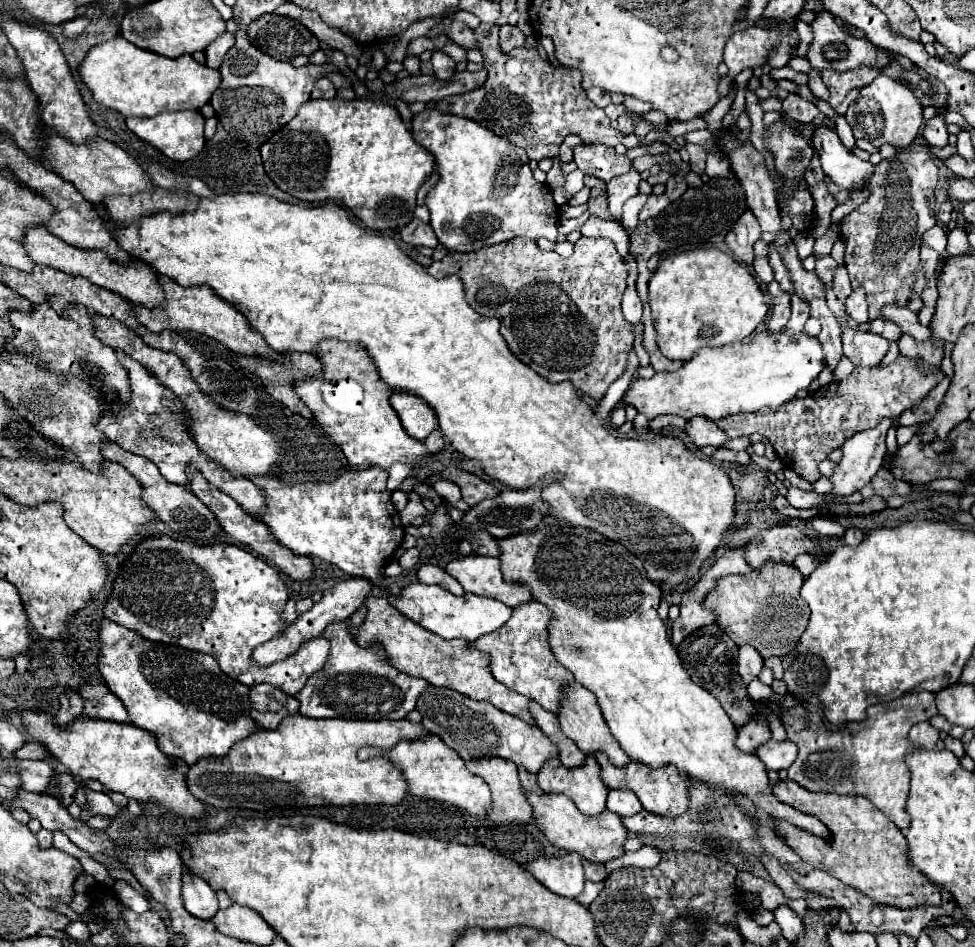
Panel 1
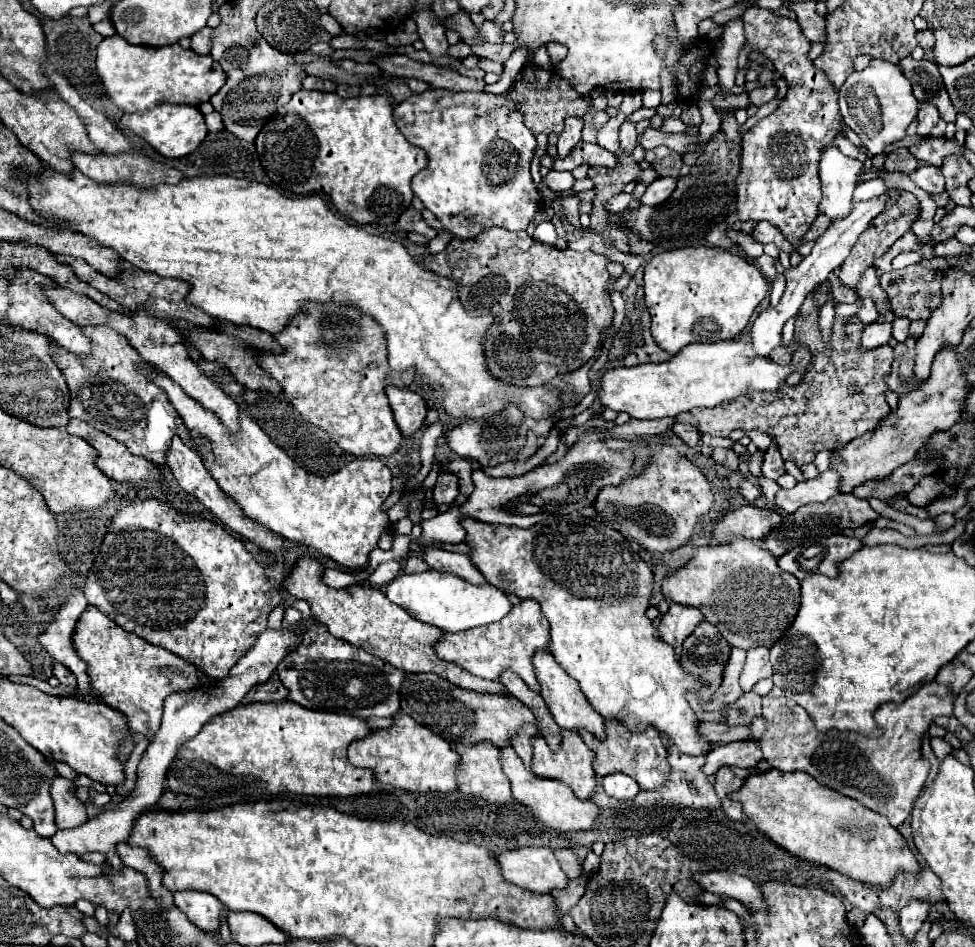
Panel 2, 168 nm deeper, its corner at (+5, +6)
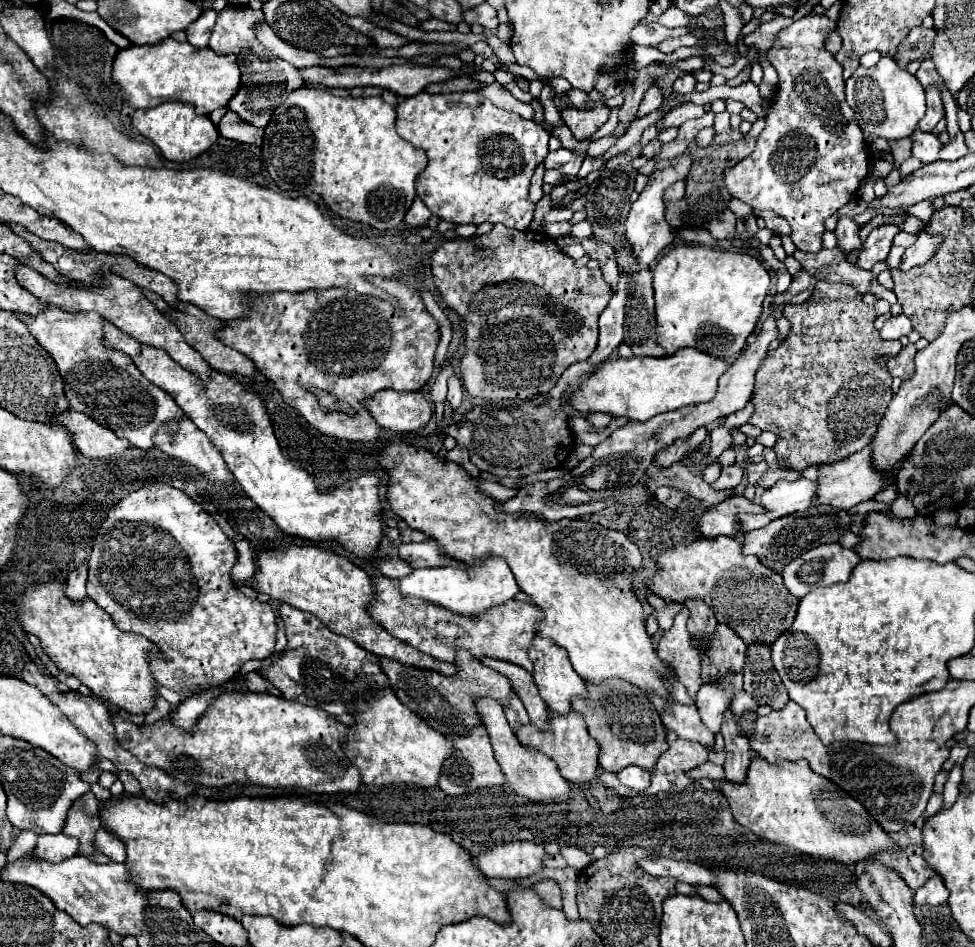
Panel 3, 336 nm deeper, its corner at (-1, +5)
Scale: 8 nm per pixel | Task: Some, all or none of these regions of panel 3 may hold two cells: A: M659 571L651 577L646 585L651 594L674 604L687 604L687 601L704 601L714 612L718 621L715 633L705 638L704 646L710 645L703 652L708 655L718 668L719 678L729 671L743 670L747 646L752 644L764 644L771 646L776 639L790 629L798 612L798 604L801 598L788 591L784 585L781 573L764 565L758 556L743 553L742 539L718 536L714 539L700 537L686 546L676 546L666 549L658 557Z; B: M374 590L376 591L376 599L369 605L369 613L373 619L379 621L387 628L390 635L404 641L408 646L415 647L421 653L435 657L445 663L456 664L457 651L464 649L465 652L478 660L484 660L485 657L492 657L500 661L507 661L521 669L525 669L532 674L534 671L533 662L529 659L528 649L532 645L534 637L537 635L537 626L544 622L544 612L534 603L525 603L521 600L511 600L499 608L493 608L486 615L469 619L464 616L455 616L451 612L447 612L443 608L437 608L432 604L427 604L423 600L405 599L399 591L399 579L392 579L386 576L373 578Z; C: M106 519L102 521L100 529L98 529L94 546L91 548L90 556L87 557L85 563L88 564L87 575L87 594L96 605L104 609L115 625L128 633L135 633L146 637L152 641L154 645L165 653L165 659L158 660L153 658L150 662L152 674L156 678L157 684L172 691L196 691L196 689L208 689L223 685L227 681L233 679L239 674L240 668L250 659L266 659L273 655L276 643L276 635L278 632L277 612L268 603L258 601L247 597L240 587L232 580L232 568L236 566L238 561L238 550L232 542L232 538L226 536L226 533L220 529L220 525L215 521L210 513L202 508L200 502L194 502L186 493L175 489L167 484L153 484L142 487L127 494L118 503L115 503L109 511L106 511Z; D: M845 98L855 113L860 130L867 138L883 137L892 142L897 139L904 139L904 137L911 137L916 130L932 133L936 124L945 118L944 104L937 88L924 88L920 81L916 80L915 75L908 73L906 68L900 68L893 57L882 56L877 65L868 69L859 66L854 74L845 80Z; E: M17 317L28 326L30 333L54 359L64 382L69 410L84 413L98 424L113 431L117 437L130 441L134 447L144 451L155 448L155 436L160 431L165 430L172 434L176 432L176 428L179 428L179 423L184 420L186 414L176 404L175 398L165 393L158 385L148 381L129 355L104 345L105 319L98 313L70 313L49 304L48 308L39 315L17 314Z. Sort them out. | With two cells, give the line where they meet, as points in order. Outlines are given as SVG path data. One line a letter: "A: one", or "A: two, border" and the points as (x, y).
A: two, border (719, 624), (730, 627), (747, 645)
B: one
C: one
D: two, border (925, 88), (924, 101), (926, 109), (917, 123), (917, 129)
E: one

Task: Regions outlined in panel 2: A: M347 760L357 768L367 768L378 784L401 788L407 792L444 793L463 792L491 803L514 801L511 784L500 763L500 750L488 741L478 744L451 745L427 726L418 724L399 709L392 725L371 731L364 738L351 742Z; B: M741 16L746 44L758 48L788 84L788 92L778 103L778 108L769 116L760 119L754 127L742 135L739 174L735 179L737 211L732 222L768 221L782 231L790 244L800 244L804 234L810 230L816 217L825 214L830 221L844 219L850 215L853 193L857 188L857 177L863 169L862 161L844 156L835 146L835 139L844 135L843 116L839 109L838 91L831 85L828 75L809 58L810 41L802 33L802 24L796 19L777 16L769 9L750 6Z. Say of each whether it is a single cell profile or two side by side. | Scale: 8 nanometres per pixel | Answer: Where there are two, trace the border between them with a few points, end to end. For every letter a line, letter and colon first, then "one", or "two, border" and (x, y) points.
A: two, border (454, 746), (458, 755), (458, 770), (455, 777), (458, 790)
B: two, border (834, 146), (826, 146), (820, 153), (818, 163), (821, 191), (818, 204), (819, 212)

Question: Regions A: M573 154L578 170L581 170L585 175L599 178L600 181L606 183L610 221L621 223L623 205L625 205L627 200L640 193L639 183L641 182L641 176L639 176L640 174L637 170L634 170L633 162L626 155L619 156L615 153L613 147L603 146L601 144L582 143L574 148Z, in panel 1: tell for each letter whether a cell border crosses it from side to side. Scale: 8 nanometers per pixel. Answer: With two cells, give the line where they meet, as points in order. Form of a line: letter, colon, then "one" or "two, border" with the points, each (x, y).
A: two, border (633, 169), (613, 177), (606, 183)

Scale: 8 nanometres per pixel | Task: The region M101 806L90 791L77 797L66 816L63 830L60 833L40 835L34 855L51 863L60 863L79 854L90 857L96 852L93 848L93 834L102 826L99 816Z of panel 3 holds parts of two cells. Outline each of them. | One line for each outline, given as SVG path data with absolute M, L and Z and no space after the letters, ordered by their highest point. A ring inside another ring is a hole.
M87 791L76 798L66 816L65 825L61 831L65 835L79 838L81 850L79 854L90 857L96 849L93 848L93 834L102 826L99 812L101 804L96 800L94 793Z
M62 832L43 834L37 839L34 855L51 863L60 863L69 857L79 855L81 848L79 838L65 835Z

